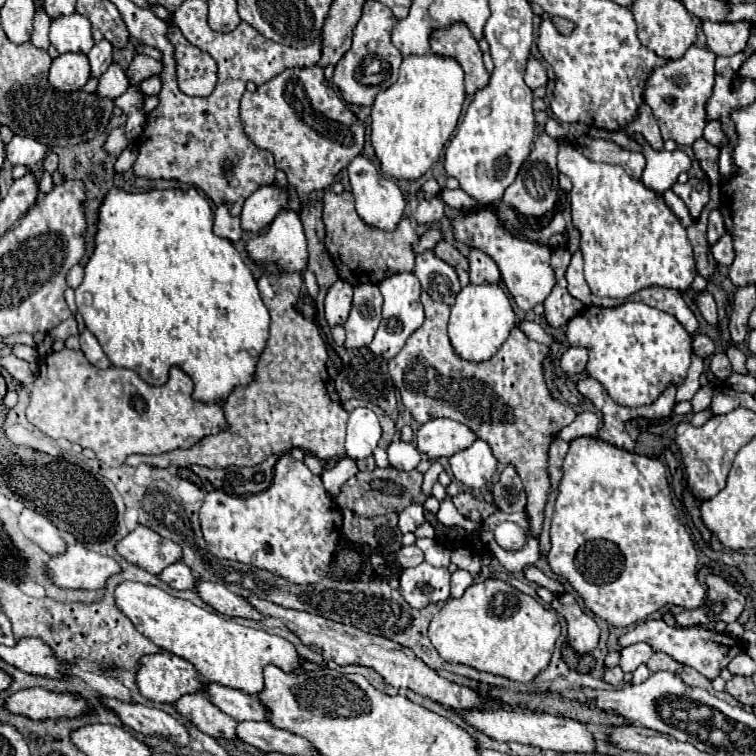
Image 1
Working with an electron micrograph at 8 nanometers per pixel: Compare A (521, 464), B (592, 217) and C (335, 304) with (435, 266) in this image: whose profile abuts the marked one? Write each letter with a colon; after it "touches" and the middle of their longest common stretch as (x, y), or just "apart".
A: touches (436, 299)
B: apart
C: apart

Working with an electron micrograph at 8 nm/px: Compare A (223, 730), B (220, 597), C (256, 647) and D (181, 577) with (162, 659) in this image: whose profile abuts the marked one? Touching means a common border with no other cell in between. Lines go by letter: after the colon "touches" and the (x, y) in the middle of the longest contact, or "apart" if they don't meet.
A: touches (187, 694)
B: apart
C: touches (187, 661)
D: apart

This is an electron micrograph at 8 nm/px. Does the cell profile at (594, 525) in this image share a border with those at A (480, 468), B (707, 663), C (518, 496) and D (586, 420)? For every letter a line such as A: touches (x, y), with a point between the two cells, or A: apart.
A: apart
B: touches (640, 621)
C: apart
D: touches (581, 436)

